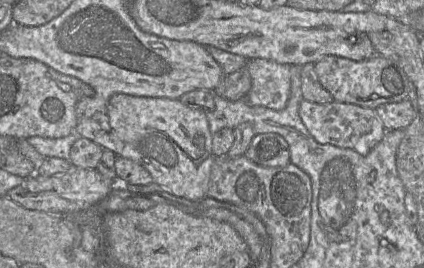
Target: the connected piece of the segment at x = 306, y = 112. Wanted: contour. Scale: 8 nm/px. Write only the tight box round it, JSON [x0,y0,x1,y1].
[299,99,386,156]

